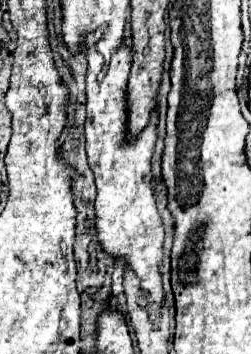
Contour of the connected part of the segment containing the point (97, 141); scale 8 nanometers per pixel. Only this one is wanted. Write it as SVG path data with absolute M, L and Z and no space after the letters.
M104 30L88 34L88 76L86 76L86 96L88 96L88 116L86 116L86 154L88 164L96 178L96 234L102 250L114 260L122 260L140 278L140 288L148 294L140 304L148 310L154 324L160 322L160 310L164 304L162 290L162 242L164 228L152 188L151 159L156 142L158 114L152 112L152 120L144 132L128 142L126 138L126 82L132 66L132 50L124 44L110 60L106 76L100 80L98 74L102 66L94 66L94 42L100 40Z

